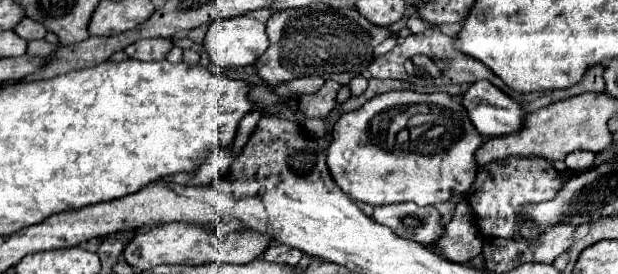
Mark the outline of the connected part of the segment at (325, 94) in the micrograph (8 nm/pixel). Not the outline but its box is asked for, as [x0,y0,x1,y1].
[298,80,338,118]

